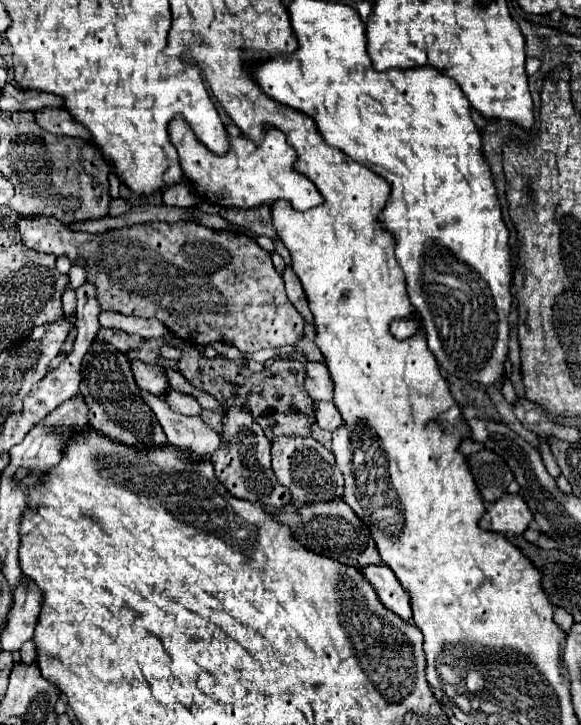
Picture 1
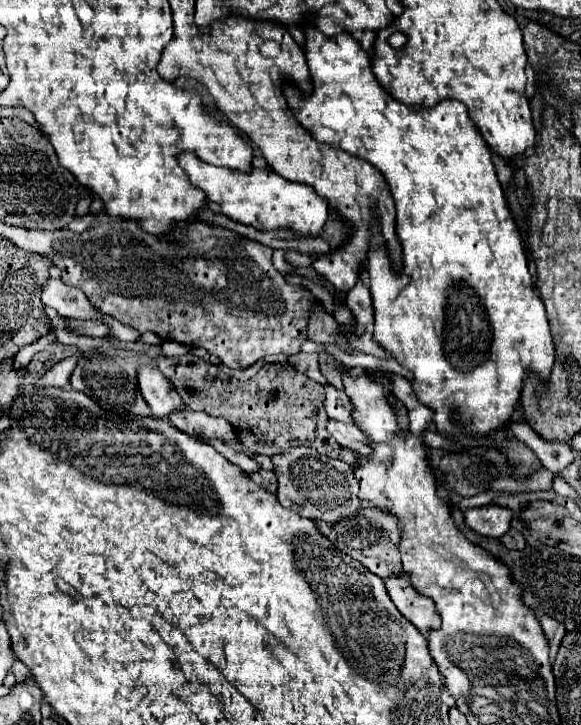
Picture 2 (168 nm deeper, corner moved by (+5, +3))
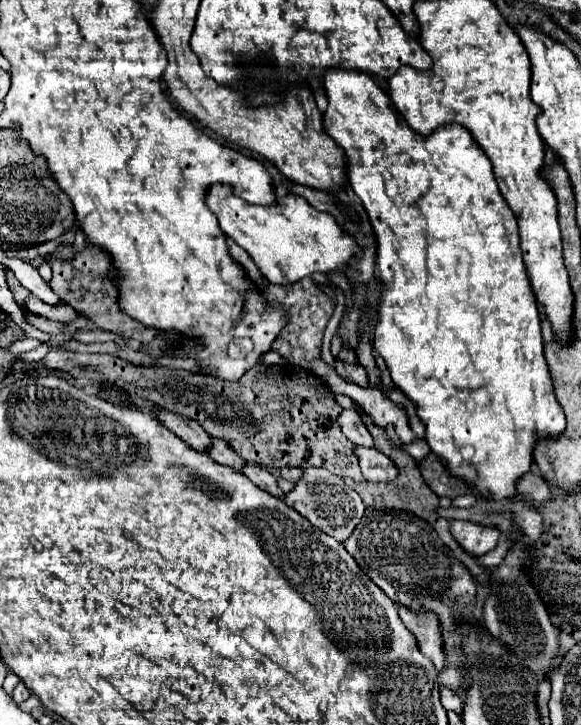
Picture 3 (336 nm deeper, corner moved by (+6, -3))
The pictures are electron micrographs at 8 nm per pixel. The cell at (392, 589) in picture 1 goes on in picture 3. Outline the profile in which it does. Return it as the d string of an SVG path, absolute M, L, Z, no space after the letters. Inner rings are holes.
M399 607L399 615L405 627L415 635L419 651L433 661L437 671L441 671L445 665L445 653L443 653L443 641L441 641L441 629L439 629L437 617L417 615L407 607Z

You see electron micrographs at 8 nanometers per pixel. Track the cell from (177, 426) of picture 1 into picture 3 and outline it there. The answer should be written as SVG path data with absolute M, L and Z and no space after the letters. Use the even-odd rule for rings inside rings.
M245 465L245 471L243 475L247 479L251 479L251 483L255 483L257 487L261 487L263 491L271 493L273 497L279 497L279 499L285 499L285 493L279 489L277 485L277 479L263 467L255 467L255 465Z

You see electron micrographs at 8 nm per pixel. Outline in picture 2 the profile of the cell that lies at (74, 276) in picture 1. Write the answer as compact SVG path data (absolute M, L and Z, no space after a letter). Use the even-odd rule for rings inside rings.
M50 279L42 287L42 301L46 307L52 307L62 317L72 319L90 319L90 321L102 321L106 315L100 309L94 309L90 301L86 301L86 295L72 285L62 283L60 279Z

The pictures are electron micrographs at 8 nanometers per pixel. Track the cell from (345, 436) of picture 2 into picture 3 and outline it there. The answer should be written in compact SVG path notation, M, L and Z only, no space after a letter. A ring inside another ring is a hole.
M355 447L355 451L357 451L357 457L359 457L363 477L367 481L389 483L397 477L395 463L387 455L383 455L381 451L367 449L367 447Z

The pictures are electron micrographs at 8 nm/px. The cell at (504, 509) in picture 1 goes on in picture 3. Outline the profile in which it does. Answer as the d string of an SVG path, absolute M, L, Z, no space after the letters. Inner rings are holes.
M451 521L451 535L461 549L473 557L495 549L499 539L499 531L495 527L483 527L471 521Z

